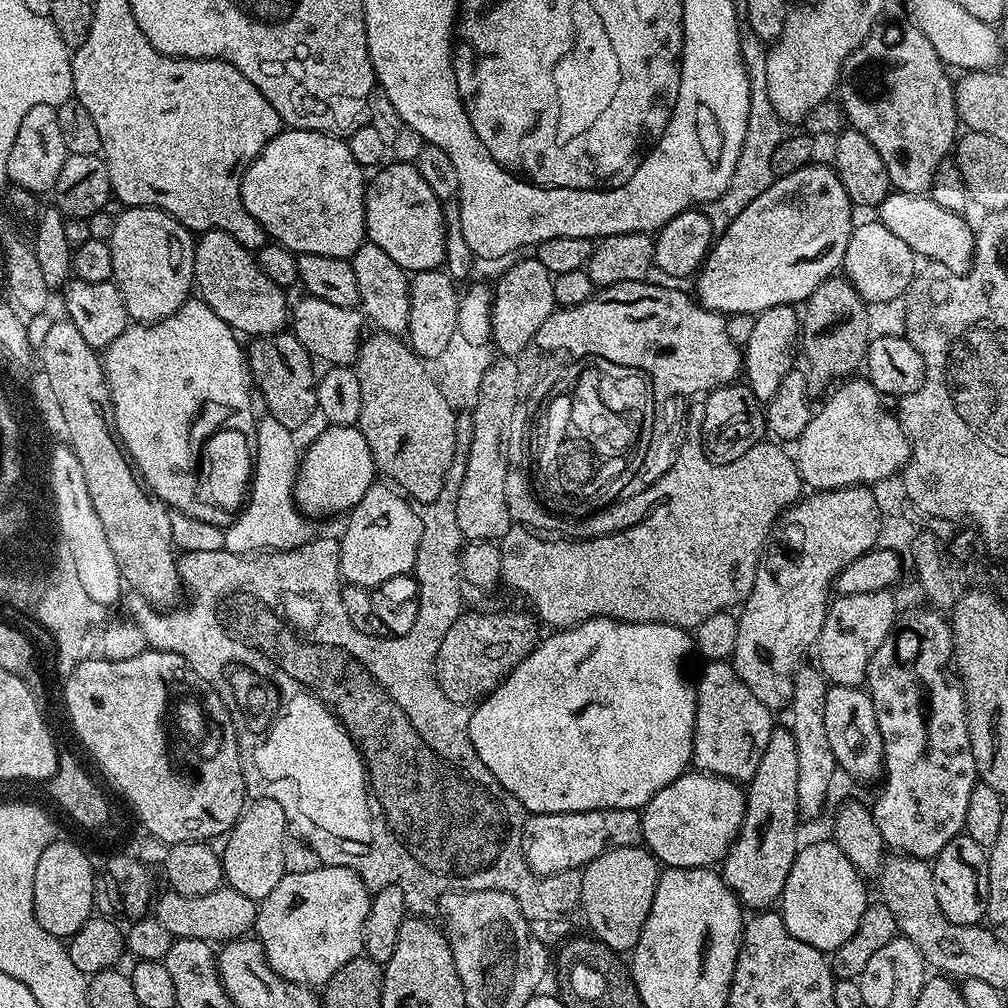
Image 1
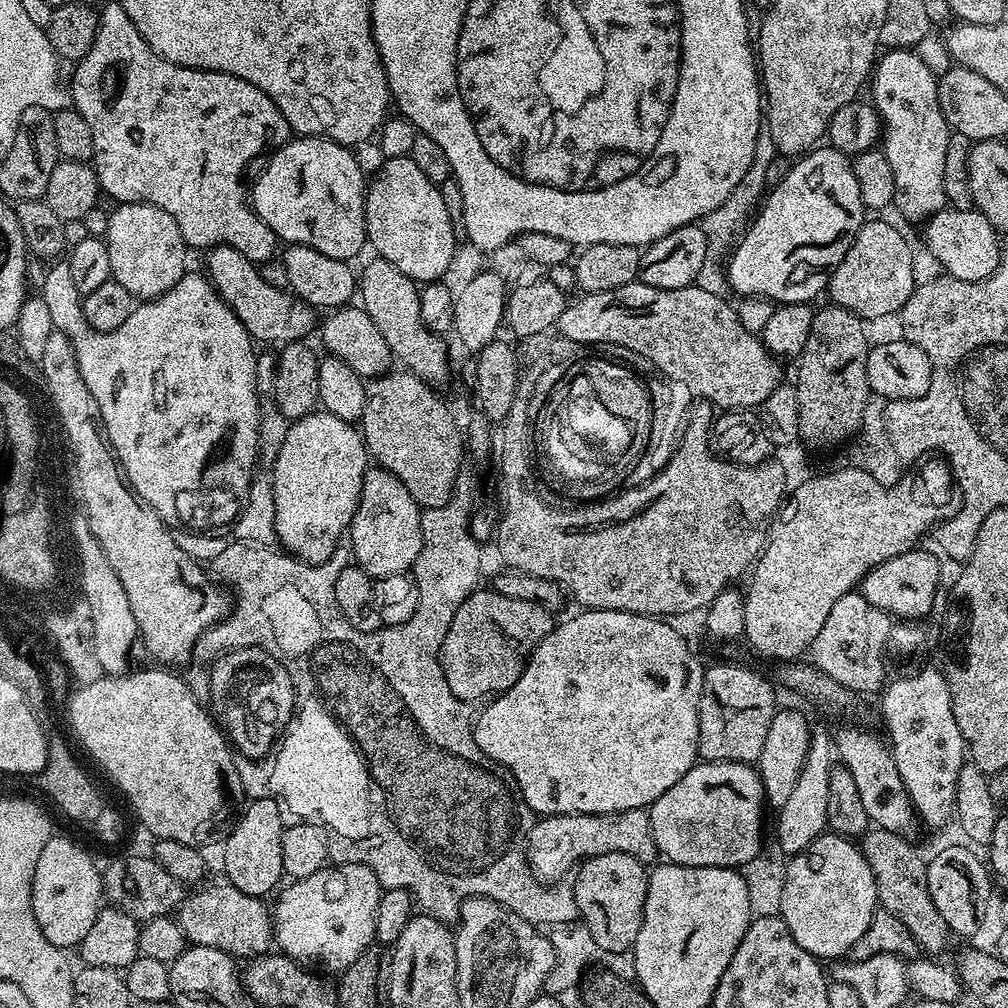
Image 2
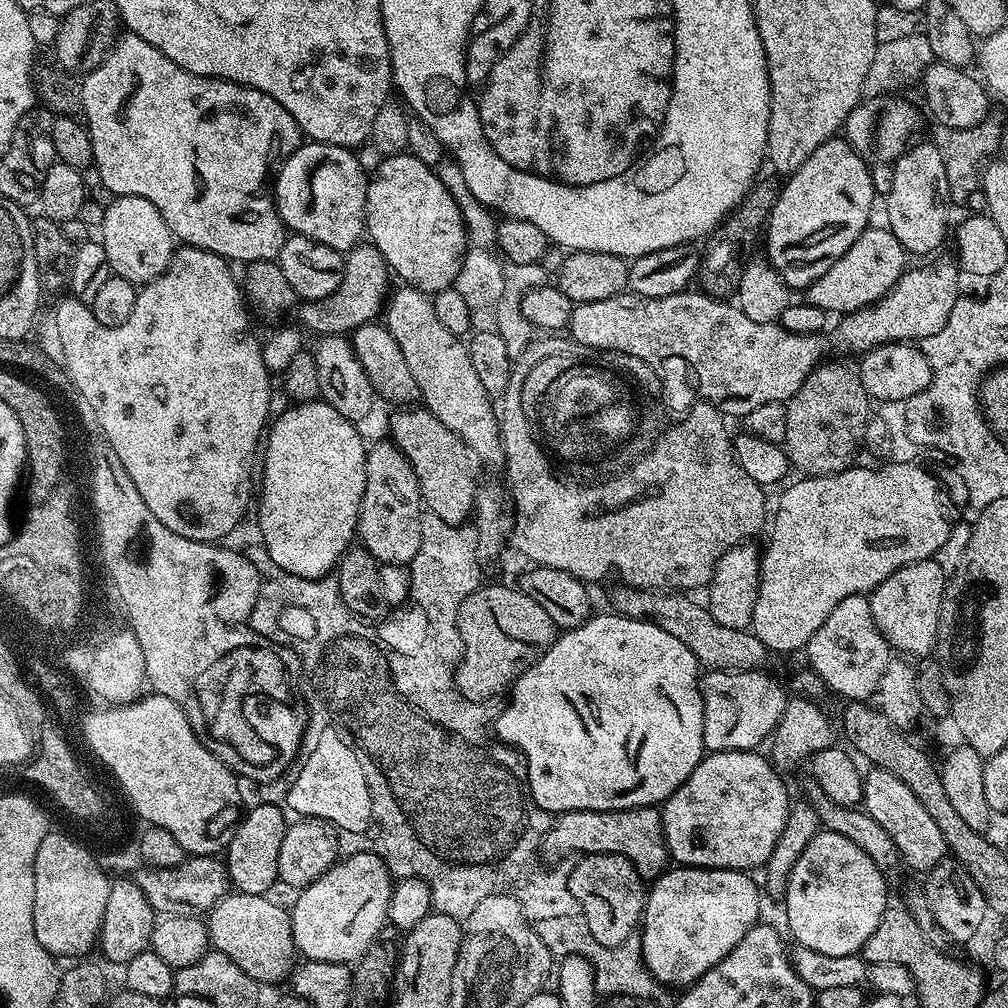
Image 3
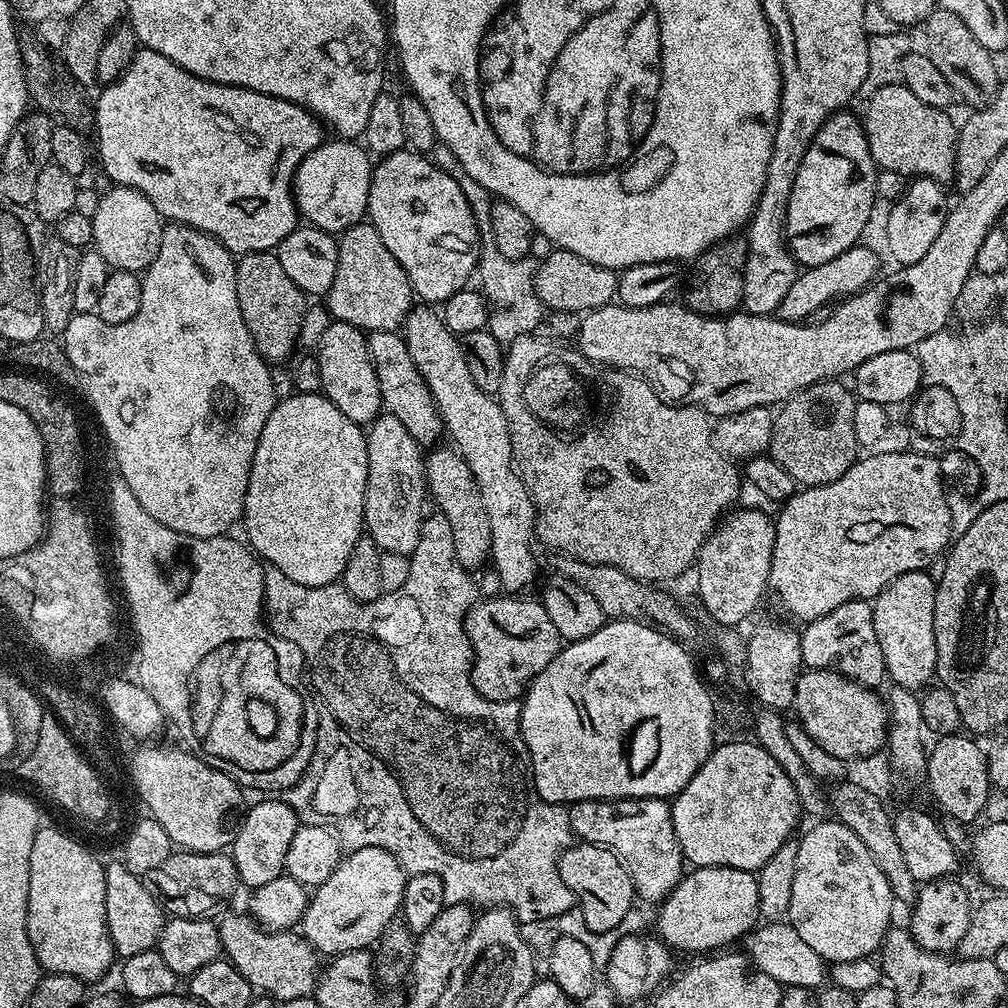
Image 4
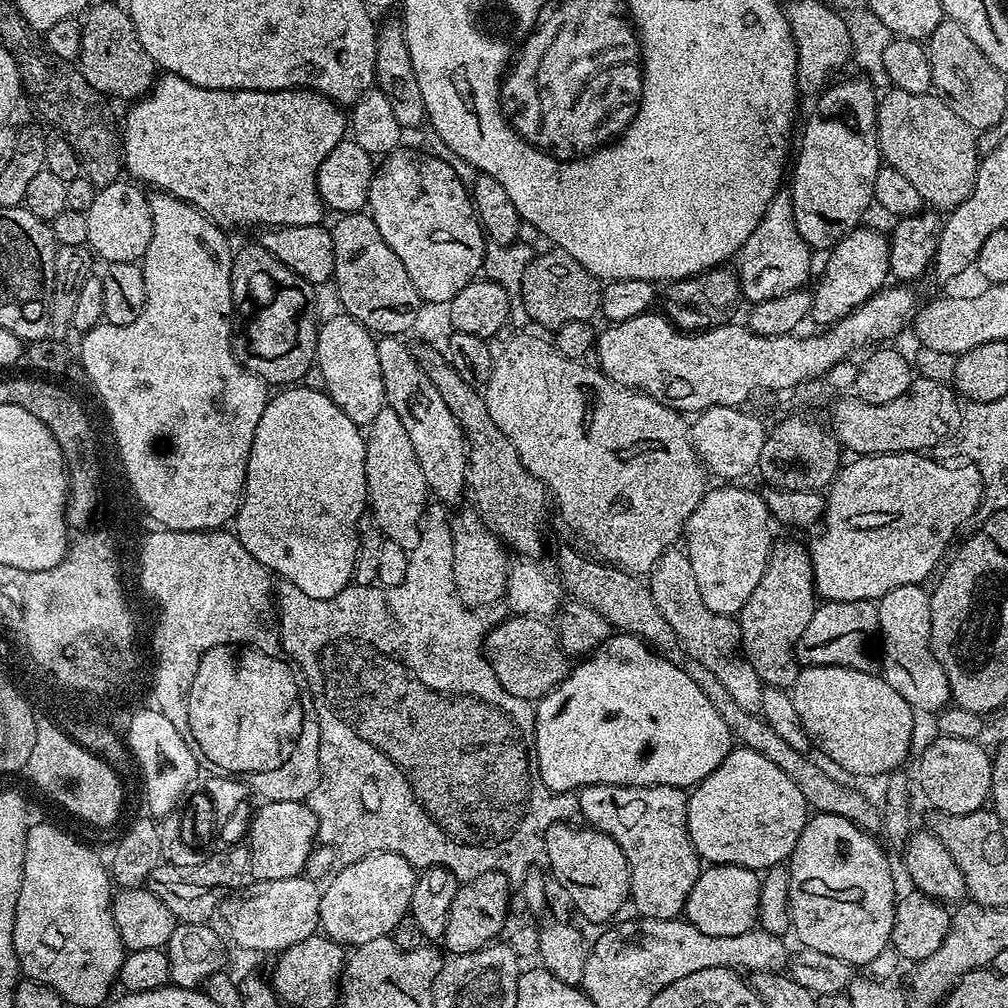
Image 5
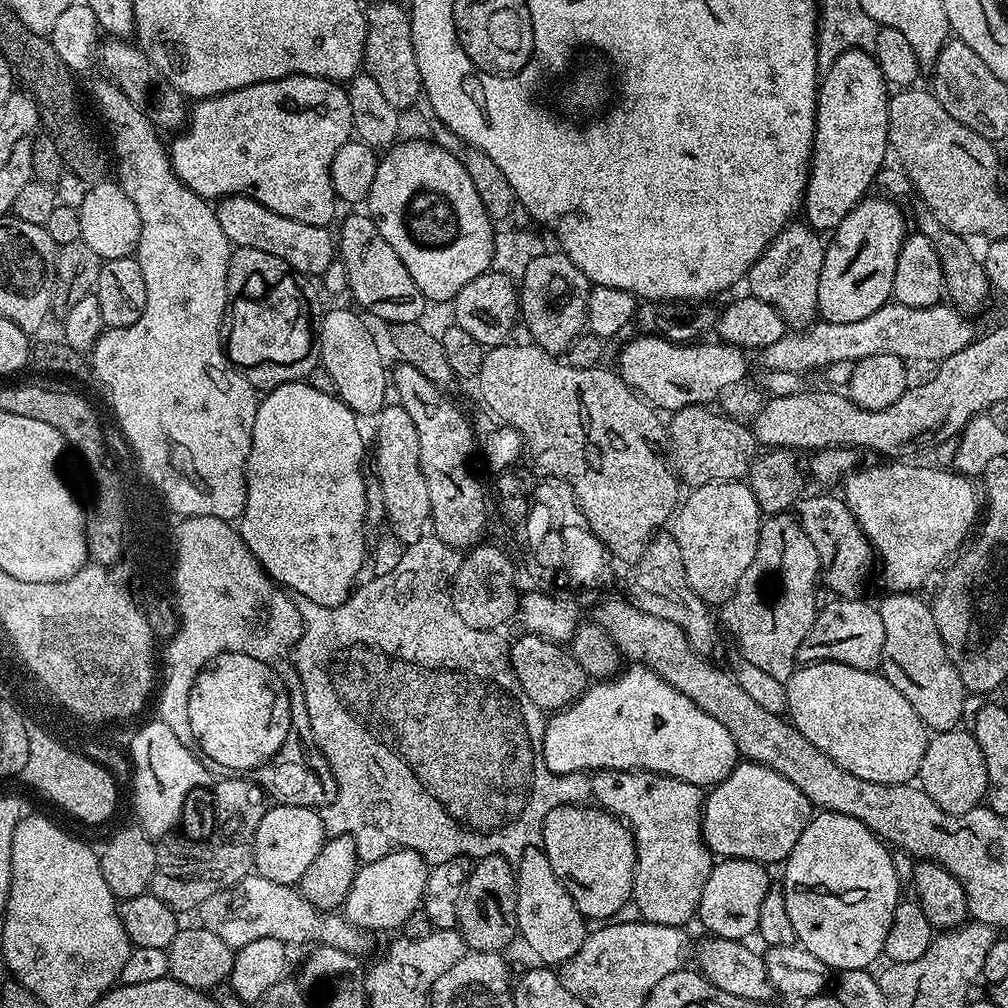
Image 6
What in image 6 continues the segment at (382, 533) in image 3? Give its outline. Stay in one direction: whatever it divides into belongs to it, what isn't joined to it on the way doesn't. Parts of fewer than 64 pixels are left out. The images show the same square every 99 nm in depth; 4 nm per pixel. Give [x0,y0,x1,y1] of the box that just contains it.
[374,402,432,546]

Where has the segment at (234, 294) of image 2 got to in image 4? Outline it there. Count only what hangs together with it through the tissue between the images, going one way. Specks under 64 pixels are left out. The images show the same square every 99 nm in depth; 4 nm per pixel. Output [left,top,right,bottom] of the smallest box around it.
[326,222,414,332]

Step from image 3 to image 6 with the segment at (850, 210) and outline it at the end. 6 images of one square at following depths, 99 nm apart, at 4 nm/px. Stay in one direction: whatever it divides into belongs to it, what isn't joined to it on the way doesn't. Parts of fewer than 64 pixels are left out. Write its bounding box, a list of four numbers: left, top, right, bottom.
[802,48,890,234]

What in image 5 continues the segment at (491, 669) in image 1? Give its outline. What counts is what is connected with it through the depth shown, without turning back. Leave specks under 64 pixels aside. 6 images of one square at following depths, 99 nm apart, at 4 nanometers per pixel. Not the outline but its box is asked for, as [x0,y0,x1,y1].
[486,615,569,702]

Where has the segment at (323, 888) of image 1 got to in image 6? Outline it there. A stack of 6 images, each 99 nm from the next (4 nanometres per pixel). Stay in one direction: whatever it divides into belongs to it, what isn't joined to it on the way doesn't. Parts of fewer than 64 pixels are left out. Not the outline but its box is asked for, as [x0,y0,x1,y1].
[342,848,429,934]

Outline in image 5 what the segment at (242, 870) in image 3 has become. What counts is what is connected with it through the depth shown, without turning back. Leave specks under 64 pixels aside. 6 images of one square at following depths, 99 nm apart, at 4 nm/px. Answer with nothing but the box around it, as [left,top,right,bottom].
[246,800,318,881]

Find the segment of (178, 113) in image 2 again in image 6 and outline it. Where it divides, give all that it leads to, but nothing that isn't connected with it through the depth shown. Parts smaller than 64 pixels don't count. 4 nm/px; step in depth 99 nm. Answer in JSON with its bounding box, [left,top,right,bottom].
[170,76,353,228]

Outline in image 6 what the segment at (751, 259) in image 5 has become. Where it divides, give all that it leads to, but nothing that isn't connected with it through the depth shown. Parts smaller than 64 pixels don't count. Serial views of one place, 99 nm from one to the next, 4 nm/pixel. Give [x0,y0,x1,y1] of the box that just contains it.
[746,222,825,326]

